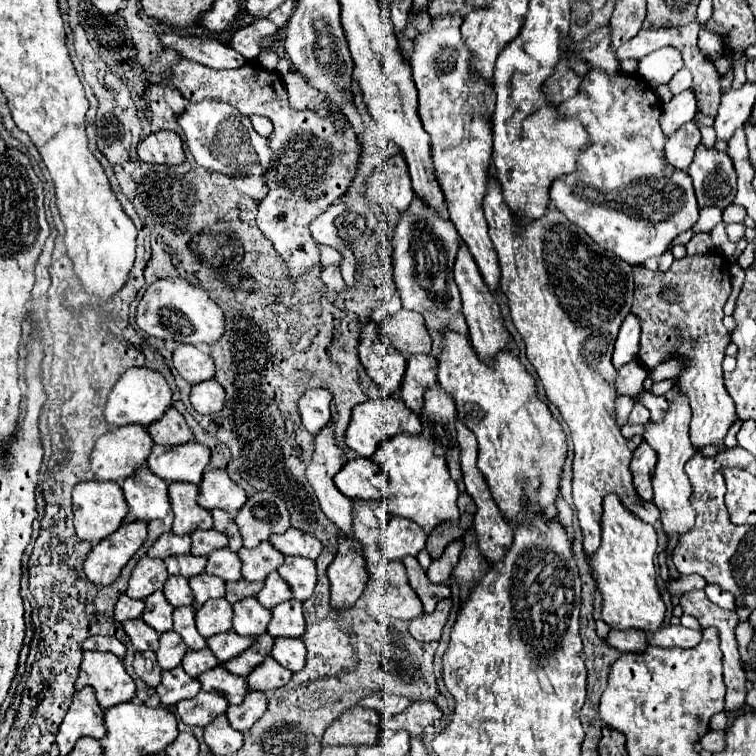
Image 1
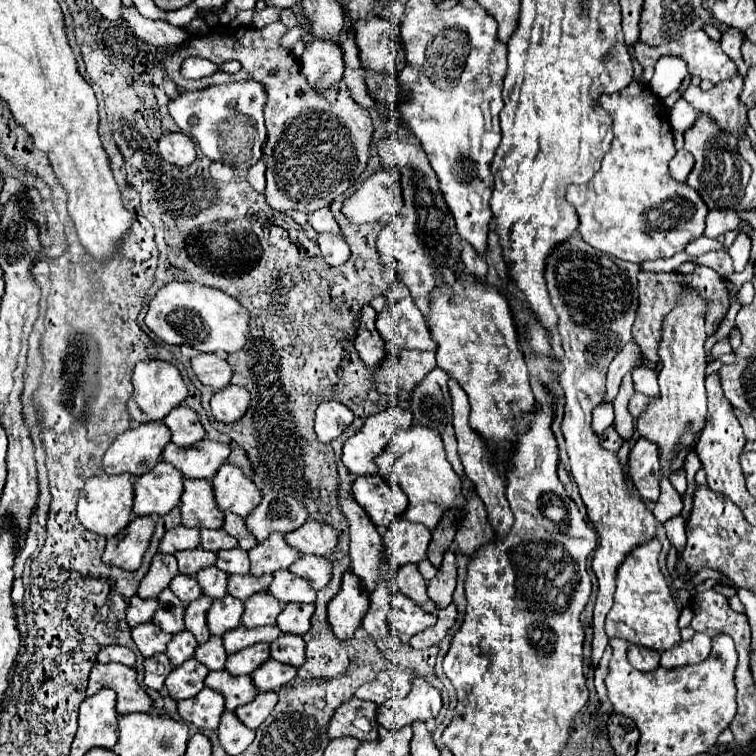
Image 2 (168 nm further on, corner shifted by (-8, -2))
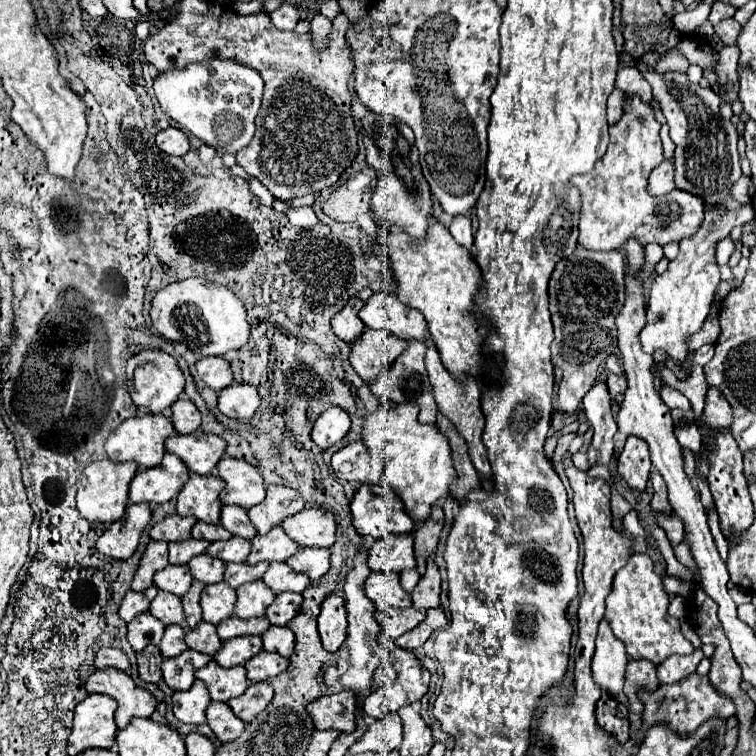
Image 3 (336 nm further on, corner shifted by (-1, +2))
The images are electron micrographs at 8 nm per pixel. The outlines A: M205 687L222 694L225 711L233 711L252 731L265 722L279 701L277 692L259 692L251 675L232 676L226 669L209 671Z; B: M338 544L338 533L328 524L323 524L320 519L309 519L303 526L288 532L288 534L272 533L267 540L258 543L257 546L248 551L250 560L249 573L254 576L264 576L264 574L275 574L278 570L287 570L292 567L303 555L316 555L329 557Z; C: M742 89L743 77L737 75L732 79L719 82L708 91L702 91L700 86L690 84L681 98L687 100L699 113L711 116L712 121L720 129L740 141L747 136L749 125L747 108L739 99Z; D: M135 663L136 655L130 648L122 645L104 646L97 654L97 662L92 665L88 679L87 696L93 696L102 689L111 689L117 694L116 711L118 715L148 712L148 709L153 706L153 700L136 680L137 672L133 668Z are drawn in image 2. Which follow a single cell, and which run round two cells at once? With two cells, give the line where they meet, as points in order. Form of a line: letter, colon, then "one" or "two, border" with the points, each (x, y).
A: two, border (258, 690), (249, 702), (239, 705), (233, 711)
B: two, border (284, 535), (283, 539), (303, 554)
C: one
D: two, border (97, 662), (115, 661), (132, 667)

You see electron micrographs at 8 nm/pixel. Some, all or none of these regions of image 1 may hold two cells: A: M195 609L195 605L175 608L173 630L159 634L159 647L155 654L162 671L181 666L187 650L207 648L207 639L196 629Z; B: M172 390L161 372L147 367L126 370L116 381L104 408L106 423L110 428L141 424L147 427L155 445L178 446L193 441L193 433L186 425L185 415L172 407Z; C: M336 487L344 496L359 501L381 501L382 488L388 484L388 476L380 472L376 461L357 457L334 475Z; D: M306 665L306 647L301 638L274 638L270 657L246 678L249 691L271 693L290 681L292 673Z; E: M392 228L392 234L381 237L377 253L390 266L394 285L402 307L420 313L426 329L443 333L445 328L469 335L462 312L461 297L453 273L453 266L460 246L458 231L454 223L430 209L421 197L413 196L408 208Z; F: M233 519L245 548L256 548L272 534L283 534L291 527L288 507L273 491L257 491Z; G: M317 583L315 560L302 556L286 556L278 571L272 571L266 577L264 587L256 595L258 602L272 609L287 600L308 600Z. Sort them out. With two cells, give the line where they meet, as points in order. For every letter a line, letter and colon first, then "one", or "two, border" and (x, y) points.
A: two, border (172, 630), (179, 635), (189, 648)
B: two, border (171, 405), (158, 418), (146, 426)
C: one
D: two, border (270, 657), (282, 665), (293, 672)
E: one
F: one
G: two, border (277, 571), (289, 586), (293, 598)

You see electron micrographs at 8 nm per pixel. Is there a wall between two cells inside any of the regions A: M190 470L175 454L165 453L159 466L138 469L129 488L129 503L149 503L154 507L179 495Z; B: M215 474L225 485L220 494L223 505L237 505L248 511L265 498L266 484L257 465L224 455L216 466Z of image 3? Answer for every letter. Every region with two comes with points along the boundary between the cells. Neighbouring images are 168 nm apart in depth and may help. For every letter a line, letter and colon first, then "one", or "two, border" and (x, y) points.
A: one
B: one

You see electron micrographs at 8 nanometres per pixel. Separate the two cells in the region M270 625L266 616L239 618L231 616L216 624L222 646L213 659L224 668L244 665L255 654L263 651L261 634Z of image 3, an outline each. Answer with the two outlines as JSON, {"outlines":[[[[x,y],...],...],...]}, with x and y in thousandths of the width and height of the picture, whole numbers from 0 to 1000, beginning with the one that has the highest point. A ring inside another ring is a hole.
{"outlines":[[[[306,815],[286,825],[286,835],[292,848],[315,844],[315,841],[339,840],[345,841],[354,833],[357,827],[352,815],[339,817],[316,817]]],[[[315,841],[294,848],[294,854],[282,872],[296,884],[323,880],[337,865],[348,861],[345,841]]]]}

